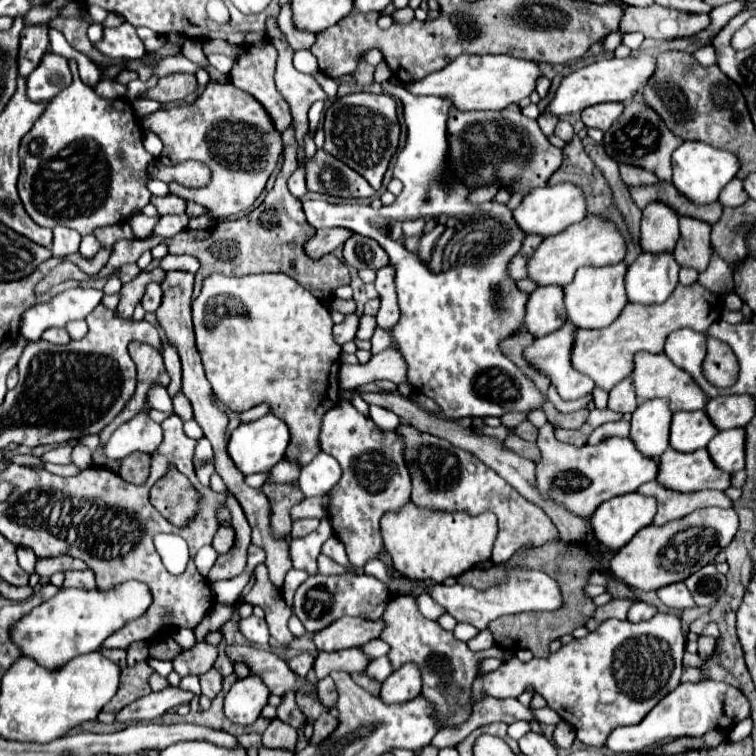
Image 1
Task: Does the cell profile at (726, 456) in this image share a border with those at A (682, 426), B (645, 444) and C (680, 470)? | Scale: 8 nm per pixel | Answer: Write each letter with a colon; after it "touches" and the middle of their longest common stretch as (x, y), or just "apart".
A: touches (710, 440)
B: apart
C: touches (714, 464)

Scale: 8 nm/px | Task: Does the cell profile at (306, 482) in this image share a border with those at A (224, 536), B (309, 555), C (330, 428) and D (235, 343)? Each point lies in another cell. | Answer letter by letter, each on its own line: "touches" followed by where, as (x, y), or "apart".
A: apart
B: apart
C: touches (338, 463)
D: touches (310, 460)

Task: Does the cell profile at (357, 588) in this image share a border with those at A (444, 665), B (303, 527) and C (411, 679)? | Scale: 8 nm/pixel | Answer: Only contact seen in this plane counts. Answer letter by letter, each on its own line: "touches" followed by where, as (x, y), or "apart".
A: touches (385, 607)
B: apart
C: apart

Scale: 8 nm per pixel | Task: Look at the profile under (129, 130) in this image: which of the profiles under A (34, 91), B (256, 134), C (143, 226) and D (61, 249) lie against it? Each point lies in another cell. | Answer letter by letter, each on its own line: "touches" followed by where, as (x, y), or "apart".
A: touches (67, 85)
B: touches (141, 125)
C: touches (132, 215)
D: touches (68, 227)

